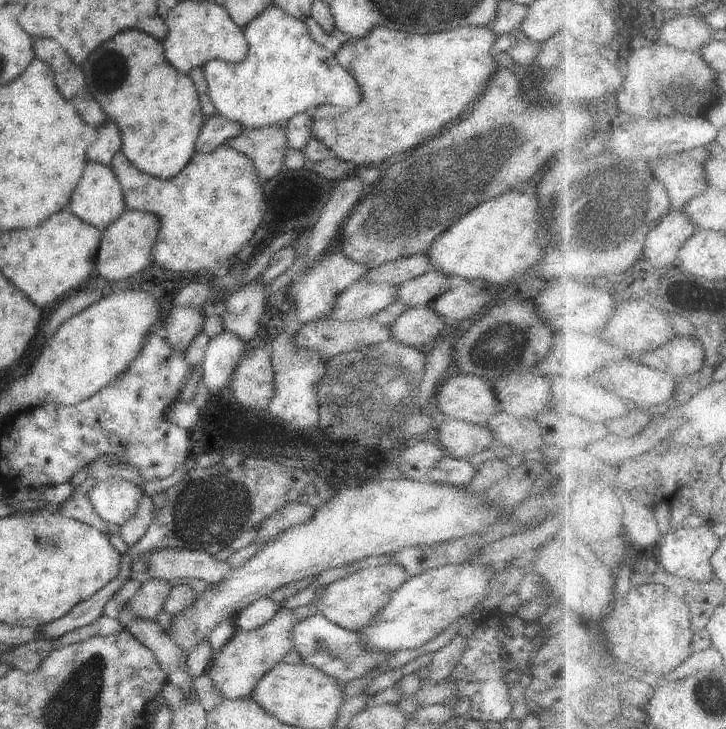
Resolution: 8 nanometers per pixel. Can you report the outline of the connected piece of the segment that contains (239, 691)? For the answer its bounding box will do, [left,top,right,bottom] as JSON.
[205,606,298,700]

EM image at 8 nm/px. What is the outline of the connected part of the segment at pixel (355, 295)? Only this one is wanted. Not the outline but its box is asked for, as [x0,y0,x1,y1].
[328,280,398,322]

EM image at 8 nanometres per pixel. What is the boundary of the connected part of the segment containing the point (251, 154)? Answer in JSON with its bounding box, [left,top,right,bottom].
[224,124,289,182]

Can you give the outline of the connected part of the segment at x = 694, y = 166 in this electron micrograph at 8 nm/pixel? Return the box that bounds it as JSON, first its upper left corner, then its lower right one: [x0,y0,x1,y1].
[650,146,710,210]

